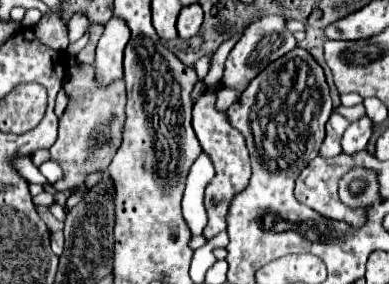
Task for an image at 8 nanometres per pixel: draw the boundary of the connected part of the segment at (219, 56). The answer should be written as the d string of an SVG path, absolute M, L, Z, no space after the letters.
M242 31L238 33L238 35L232 35L228 41L224 41L220 47L218 47L218 51L212 55L212 61L210 61L210 71L208 71L208 75L206 75L206 85L214 85L214 83L220 83L220 79L222 79L222 73L224 73L224 61L226 61L226 57L228 57L228 53L230 53L230 49L232 49L232 45L240 39L240 35L242 35Z

